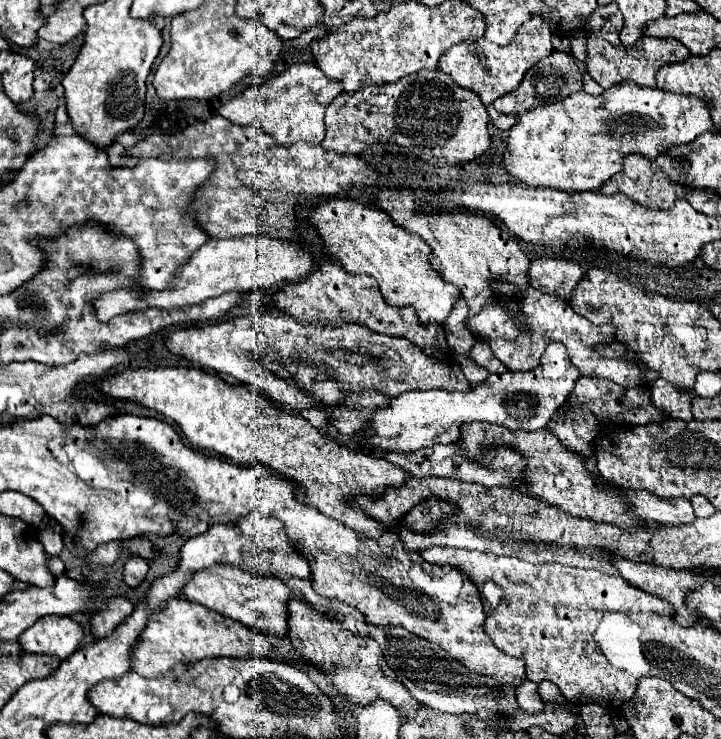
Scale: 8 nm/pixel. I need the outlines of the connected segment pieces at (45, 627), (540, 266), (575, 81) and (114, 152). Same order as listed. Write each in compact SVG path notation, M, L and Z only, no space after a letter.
M45 616L27 628L17 642L25 652L39 652L39 654L53 654L65 660L71 656L79 642L83 640L83 628L71 618L65 616Z
M543 256L531 262L527 276L529 276L529 286L545 294L557 294L561 298L567 298L581 280L583 270L573 260Z
M553 52L551 56L547 56L545 60L541 60L537 66L533 66L523 82L509 94L497 98L493 102L495 110L501 112L501 114L511 114L511 116L519 116L527 110L533 110L533 108L539 108L541 104L555 104L557 100L563 100L567 98L569 94L573 92L579 92L583 88L583 82L581 82L581 74L579 74L579 68L577 64L573 62L573 58L565 52Z
M113 142L113 144L107 148L109 162L111 162L113 166L129 166L129 164L141 162L139 158L129 158L129 156L125 156L125 150L127 150L127 148L123 148L119 142Z

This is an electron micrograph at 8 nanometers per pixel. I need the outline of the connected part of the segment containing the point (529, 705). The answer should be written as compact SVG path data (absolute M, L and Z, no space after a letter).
M525 680L517 688L517 702L519 702L519 708L525 710L525 712L529 712L529 714L537 714L545 706L543 700L541 700L541 696L537 694L537 684L531 682L531 680Z

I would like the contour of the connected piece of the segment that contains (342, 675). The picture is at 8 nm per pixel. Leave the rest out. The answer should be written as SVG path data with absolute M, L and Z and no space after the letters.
M291 598L287 602L287 610L289 610L287 634L289 634L295 650L303 658L307 658L311 664L315 664L319 670L323 670L323 674L331 680L331 684L337 686L337 690L349 702L367 706L377 696L381 696L383 700L393 702L393 706L399 708L403 712L403 716L407 716L407 718L415 716L417 708L421 708L419 702L415 698L411 698L411 694L407 692L407 688L399 680L387 680L385 678L385 673L391 678L398 678L398 676L385 662L383 652L373 638L359 638L359 636L351 634L337 620L329 620L329 616L313 610L313 606L305 604L299 598Z

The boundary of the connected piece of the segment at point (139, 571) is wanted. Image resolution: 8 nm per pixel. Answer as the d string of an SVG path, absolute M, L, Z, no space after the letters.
M139 556L129 558L129 560L125 562L125 570L123 570L123 580L125 580L125 584L131 586L131 588L137 588L137 586L145 580L147 570L149 570L149 564L147 564L143 558L139 558Z

